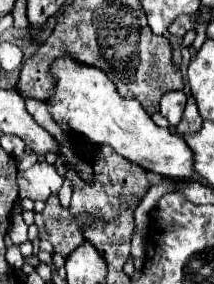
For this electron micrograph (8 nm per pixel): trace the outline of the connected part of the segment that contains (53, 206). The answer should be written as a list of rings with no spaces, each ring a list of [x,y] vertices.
[[[53,196],[47,200],[47,206],[41,214],[35,214],[39,226],[39,238],[45,238],[53,244],[55,254],[69,256],[79,244],[83,244],[81,226],[91,224],[89,216],[73,218],[67,208],[59,204],[59,198]]]

